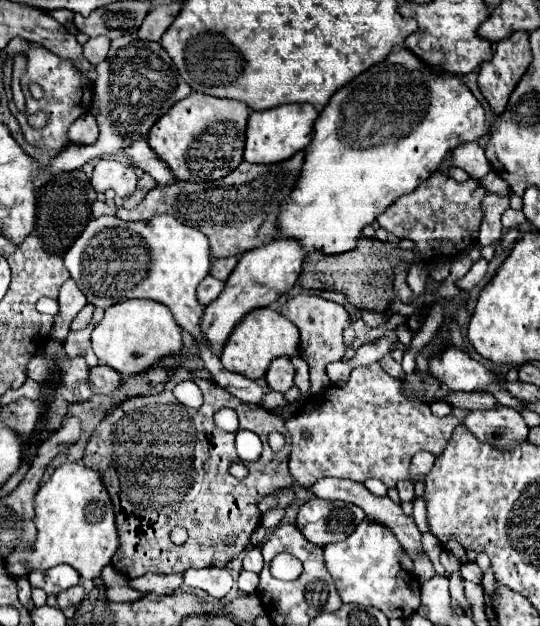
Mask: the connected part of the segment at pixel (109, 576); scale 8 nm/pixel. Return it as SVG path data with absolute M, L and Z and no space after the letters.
M108 565L104 571L102 571L102 581L106 585L106 601L116 601L116 603L132 603L140 597L144 597L140 591L132 589L128 585L128 579L118 573L112 565Z

